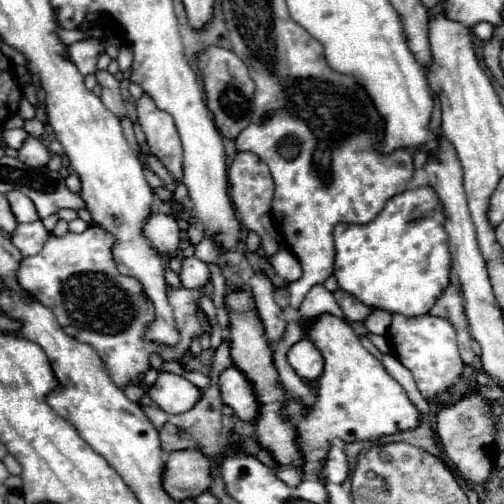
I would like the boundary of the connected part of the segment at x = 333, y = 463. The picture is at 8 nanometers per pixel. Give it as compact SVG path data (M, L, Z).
M333 445L331 447L329 457L325 461L325 475L327 475L327 481L337 483L337 485L347 481L347 477L349 477L349 463L347 463L347 457L345 457L341 445Z

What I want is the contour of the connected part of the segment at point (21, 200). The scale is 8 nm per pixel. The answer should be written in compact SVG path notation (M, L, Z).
M9 191L7 199L9 199L11 209L13 209L13 213L15 213L15 217L17 217L19 223L31 223L31 221L39 219L33 201L25 193L21 193L21 191Z

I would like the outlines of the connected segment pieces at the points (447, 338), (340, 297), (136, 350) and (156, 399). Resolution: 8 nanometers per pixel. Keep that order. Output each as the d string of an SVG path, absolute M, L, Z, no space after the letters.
M393 315L393 323L387 331L387 341L397 359L413 373L415 383L425 399L433 399L441 393L447 393L461 379L463 361L457 349L457 335L455 327L447 319L435 315L423 315L415 319Z
M337 289L337 291L333 293L333 297L335 297L335 301L339 303L339 307L343 309L347 321L365 321L365 317L371 313L371 307L363 305L361 301L357 301L353 295L349 295L349 293L343 291L343 289Z
M87 227L79 235L67 233L65 237L51 237L37 255L23 259L17 279L41 305L55 313L67 335L95 349L107 365L115 385L125 389L129 383L139 385L139 379L151 369L149 355L155 353L163 361L181 361L193 339L211 333L211 323L199 305L205 289L173 289L167 285L169 305L173 307L181 339L175 347L145 341L145 329L155 319L155 307L135 277L125 277L117 271L111 253L113 245L115 237L101 227Z
M159 373L159 379L149 389L149 395L155 405L159 405L167 413L185 413L195 407L201 399L201 389L195 387L181 375Z

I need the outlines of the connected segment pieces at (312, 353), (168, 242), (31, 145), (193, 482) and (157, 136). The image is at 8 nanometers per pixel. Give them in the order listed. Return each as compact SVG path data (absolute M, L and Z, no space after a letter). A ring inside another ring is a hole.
M309 339L295 343L287 353L287 359L291 367L297 371L297 375L307 381L315 381L323 375L323 367L325 367L323 355Z
M151 213L143 225L143 235L157 247L165 257L175 257L179 253L181 231L173 215Z
M27 137L27 141L19 149L19 159L23 163L27 163L29 167L39 169L39 167L47 167L47 163L51 159L51 153L49 153L49 149L45 149L45 145L39 139Z
M199 449L173 451L169 453L167 459L163 487L173 499L179 501L189 499L189 495L199 497L213 483L211 469L213 469L213 459L203 455ZM203 481L205 481L205 489L203 489Z
M143 95L137 101L137 113L139 113L139 125L145 133L151 155L155 155L169 169L169 173L177 181L181 181L183 149L181 149L181 141L171 115L167 115L165 111L159 111L155 103L147 99L147 95Z

